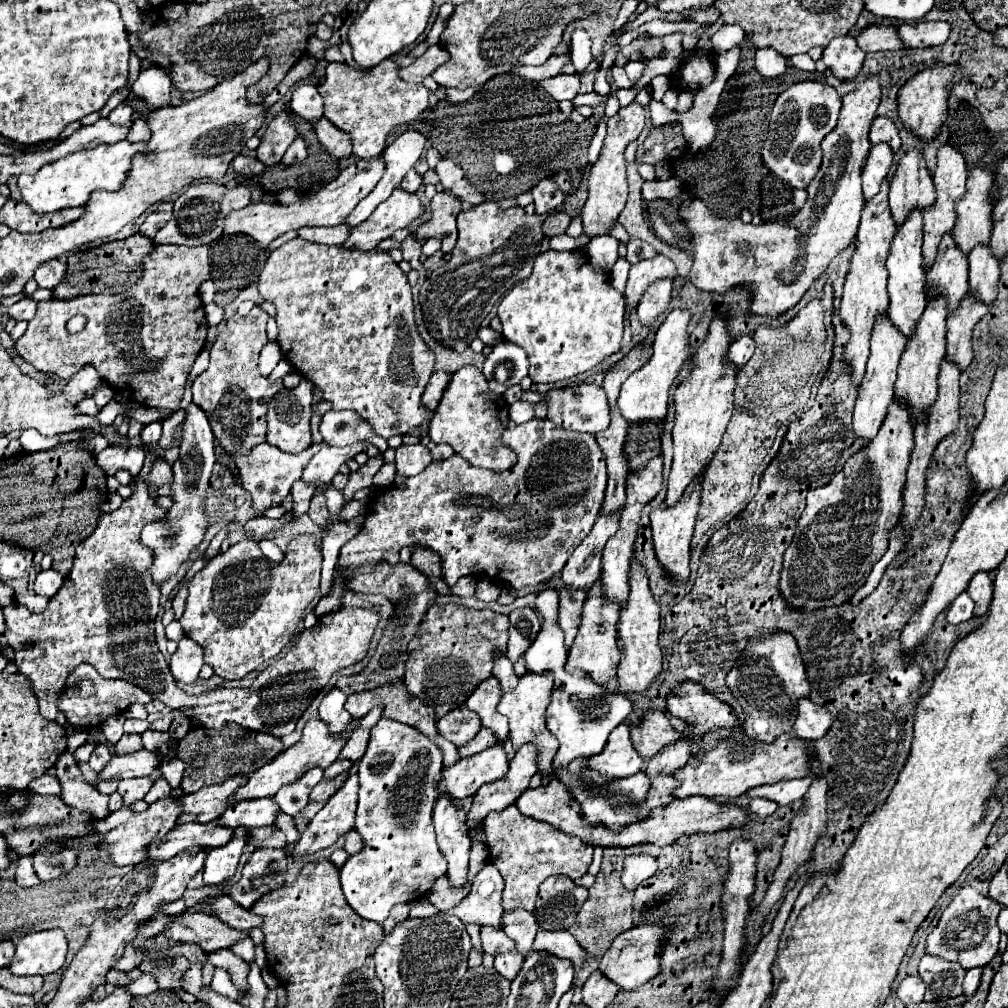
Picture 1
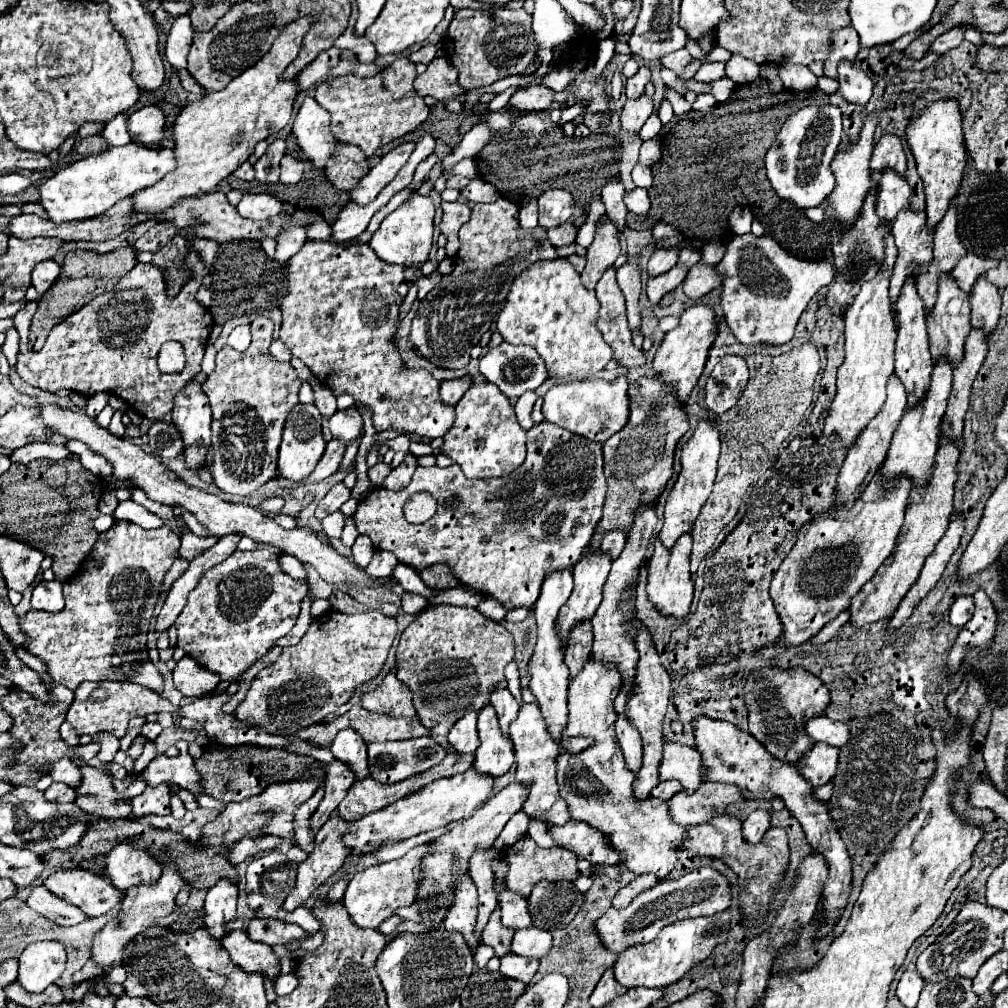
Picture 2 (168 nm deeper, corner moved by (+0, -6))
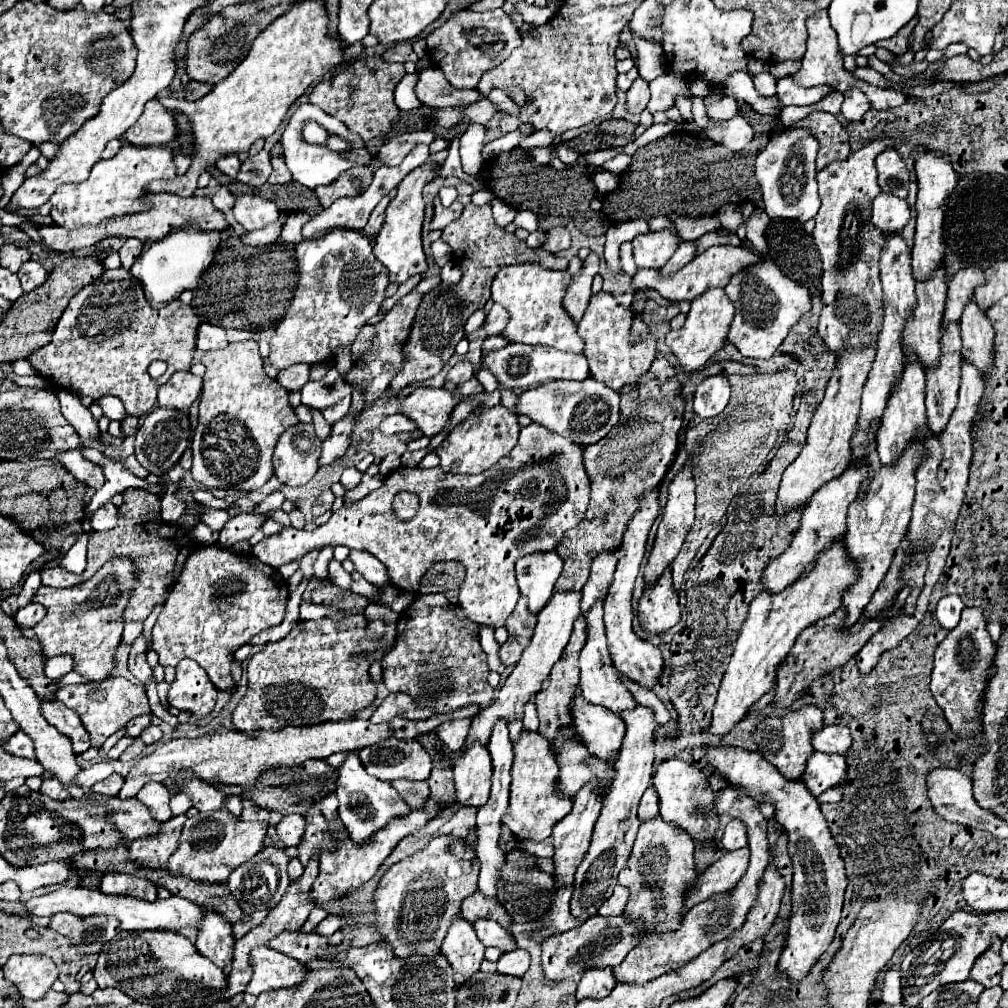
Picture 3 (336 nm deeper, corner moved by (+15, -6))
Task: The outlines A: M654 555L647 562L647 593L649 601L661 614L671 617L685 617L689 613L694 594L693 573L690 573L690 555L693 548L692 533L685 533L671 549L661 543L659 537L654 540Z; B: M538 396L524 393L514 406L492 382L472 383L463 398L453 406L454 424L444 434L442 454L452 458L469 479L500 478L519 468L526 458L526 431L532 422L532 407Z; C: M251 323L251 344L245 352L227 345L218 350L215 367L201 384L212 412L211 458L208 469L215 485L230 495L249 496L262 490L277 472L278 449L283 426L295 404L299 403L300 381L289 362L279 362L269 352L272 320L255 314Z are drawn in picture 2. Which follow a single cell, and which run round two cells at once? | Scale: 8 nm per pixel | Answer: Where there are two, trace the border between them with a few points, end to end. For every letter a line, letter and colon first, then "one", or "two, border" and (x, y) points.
A: one
B: two, border (513, 406), (516, 419), (525, 431)
C: one

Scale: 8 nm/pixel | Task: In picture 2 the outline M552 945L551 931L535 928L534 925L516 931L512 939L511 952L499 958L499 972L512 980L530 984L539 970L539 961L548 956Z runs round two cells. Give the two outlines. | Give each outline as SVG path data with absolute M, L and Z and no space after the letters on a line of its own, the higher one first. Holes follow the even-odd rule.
M533 925L530 928L523 928L514 933L511 952L523 956L523 958L542 961L544 957L548 956L552 945L551 931L535 928Z
M508 952L500 959L499 972L512 980L530 984L530 981L539 970L539 961L531 958L523 958L513 952Z

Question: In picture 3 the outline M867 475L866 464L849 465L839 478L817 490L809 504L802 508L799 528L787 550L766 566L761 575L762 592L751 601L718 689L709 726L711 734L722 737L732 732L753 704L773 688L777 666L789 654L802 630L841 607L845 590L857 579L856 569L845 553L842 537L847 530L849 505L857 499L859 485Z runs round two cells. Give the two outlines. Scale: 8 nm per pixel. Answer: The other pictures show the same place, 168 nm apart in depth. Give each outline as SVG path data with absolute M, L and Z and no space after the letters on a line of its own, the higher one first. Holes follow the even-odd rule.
M860 462L858 465L849 465L839 478L834 478L817 490L809 504L802 508L799 528L793 535L787 550L774 558L763 571L763 575L761 575L762 590L766 590L770 594L777 594L801 578L805 578L816 565L818 555L844 537L847 530L849 505L854 499L857 499L859 485L867 475L866 464Z
M840 539L818 555L816 565L805 578L777 594L762 590L757 598L751 601L747 618L742 622L735 649L718 689L709 726L711 734L725 736L741 723L753 704L773 688L778 674L777 666L780 666L789 654L802 630L839 609L845 590L849 589L856 579L856 569L845 553Z

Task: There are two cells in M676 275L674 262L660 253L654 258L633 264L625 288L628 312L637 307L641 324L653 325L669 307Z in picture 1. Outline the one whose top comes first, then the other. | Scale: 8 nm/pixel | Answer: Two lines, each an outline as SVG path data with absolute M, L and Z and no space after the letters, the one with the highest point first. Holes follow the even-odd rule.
M658 253L654 258L641 260L629 270L628 283L625 288L625 300L628 312L640 303L641 295L652 281L662 278L676 278L676 265L670 258Z
M662 278L649 284L637 305L637 317L641 324L653 325L655 320L667 310L672 298L672 287L673 279L670 278Z

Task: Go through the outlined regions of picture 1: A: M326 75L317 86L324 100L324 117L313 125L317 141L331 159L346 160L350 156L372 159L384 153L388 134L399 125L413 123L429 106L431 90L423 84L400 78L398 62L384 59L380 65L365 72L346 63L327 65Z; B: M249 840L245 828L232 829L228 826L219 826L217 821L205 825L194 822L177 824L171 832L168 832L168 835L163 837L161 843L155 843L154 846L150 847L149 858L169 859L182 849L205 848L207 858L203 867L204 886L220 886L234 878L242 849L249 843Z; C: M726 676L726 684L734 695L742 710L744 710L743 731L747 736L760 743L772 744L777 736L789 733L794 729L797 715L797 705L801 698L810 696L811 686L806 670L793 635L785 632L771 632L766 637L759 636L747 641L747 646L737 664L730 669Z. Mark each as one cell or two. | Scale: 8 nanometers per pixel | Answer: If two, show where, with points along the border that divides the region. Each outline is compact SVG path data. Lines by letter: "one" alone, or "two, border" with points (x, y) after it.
A: two, border (324, 117), (348, 135), (353, 153)
B: two, border (235, 829), (231, 838), (226, 843), (219, 847), (213, 847), (207, 853)
C: one

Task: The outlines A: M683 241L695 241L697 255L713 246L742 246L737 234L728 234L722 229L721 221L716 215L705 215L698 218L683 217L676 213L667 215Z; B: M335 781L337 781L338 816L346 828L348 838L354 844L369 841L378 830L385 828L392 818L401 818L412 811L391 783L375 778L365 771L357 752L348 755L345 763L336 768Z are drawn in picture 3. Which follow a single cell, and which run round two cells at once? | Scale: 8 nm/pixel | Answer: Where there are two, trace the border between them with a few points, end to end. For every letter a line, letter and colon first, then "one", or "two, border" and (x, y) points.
A: two, border (722, 231), (709, 231), (695, 241)
B: one

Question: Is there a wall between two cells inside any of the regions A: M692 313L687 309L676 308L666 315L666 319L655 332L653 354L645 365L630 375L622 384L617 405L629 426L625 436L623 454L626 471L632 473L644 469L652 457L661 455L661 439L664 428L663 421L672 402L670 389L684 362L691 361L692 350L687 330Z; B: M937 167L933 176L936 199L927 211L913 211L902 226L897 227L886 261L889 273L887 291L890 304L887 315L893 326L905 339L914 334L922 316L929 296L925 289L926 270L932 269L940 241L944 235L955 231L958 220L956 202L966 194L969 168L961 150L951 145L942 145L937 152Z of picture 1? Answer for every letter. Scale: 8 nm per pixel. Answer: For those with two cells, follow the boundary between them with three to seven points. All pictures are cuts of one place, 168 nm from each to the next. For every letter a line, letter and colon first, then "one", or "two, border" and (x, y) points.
A: two, border (661, 422), (655, 419), (642, 419), (629, 423)
B: two, border (923, 211), (921, 258), (922, 265), (926, 269)

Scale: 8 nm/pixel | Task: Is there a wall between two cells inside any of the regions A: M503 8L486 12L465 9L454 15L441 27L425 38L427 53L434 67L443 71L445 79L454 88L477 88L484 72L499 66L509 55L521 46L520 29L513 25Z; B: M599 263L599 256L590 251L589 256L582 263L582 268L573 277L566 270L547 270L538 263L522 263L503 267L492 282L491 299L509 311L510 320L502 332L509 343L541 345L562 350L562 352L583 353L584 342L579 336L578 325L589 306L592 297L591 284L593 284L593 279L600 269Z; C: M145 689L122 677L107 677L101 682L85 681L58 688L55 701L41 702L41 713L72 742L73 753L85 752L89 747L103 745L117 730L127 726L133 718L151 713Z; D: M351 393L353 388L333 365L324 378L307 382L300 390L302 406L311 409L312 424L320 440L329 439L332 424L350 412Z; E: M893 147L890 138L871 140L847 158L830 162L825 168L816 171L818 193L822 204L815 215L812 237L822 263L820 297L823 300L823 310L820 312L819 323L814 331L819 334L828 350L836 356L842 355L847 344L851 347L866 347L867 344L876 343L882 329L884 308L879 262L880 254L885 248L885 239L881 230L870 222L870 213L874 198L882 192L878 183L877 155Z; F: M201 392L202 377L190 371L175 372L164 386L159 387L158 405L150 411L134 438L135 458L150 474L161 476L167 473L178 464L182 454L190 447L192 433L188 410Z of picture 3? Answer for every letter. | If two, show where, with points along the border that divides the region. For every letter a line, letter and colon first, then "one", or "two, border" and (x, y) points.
A: one
B: two, border (572, 277), (562, 297), (562, 307), (577, 325)
C: two, border (56, 699), (77, 714), (81, 724), (88, 733), (92, 745)
D: two, border (311, 409), (316, 409), (331, 425)
E: one
F: two, border (157, 405), (172, 408), (187, 412)

